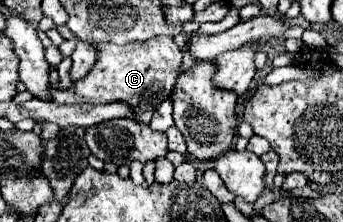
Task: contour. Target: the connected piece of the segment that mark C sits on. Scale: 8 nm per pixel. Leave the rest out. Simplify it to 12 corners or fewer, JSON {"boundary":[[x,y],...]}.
{"boundary":[[172,38],[98,46],[58,104],[124,102],[148,126],[182,66]]}

